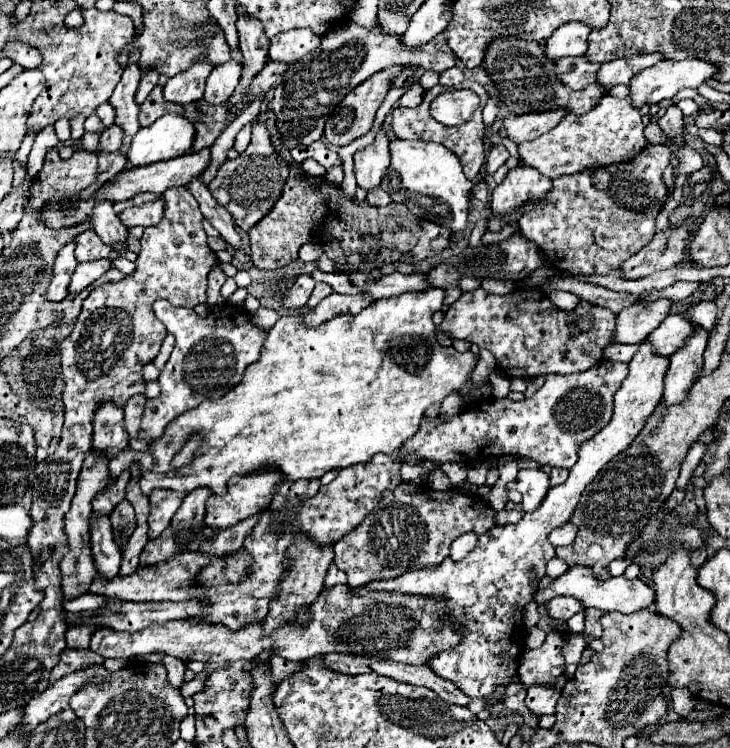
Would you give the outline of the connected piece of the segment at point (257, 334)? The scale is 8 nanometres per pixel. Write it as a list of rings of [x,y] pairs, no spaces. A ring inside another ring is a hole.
[[[156,300],[154,314],[176,338],[176,342],[158,378],[162,394],[158,398],[146,400],[144,406],[140,430],[148,440],[162,438],[170,420],[190,408],[196,408],[202,400],[220,398],[230,392],[242,380],[244,370],[260,358],[260,350],[266,340],[266,330],[256,326],[248,314],[238,314],[234,308],[224,308],[220,312],[208,314],[206,318],[200,318],[190,308],[180,308],[168,304],[166,300]]]

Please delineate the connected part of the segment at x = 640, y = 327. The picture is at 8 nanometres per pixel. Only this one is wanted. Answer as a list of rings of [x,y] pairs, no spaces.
[[[658,298],[652,302],[638,300],[624,308],[616,316],[616,334],[614,340],[622,344],[640,344],[648,338],[648,334],[658,328],[658,324],[666,318],[672,308],[672,300]]]

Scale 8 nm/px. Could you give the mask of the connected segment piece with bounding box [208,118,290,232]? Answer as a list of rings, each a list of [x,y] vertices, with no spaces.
[[[256,118],[252,122],[252,140],[248,148],[238,158],[226,160],[220,166],[216,178],[208,184],[208,188],[216,198],[216,202],[232,214],[232,218],[242,230],[248,232],[256,222],[260,222],[272,210],[276,200],[282,196],[288,174],[290,174],[290,164],[282,160],[282,156],[274,150],[266,124],[260,118]]]

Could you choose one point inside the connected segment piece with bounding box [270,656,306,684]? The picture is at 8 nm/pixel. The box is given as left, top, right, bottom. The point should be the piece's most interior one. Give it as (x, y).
(281, 668)

